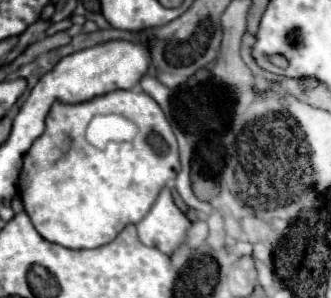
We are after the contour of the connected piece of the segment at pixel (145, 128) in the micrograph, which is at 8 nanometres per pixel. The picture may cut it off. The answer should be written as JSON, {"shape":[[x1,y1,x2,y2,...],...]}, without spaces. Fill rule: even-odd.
{"shape":[[112,91,92,101,66,105,54,103,46,131,34,141,24,157,24,167,18,181,20,199,34,225,34,229,50,243,68,249,94,249,116,239,116,235,130,223,138,223,156,201,160,189,178,175,178,145,170,123,166,121,158,103,146,93,138,91],[102,113,120,113,118,119,106,119,100,127,88,127,90,117]]}

